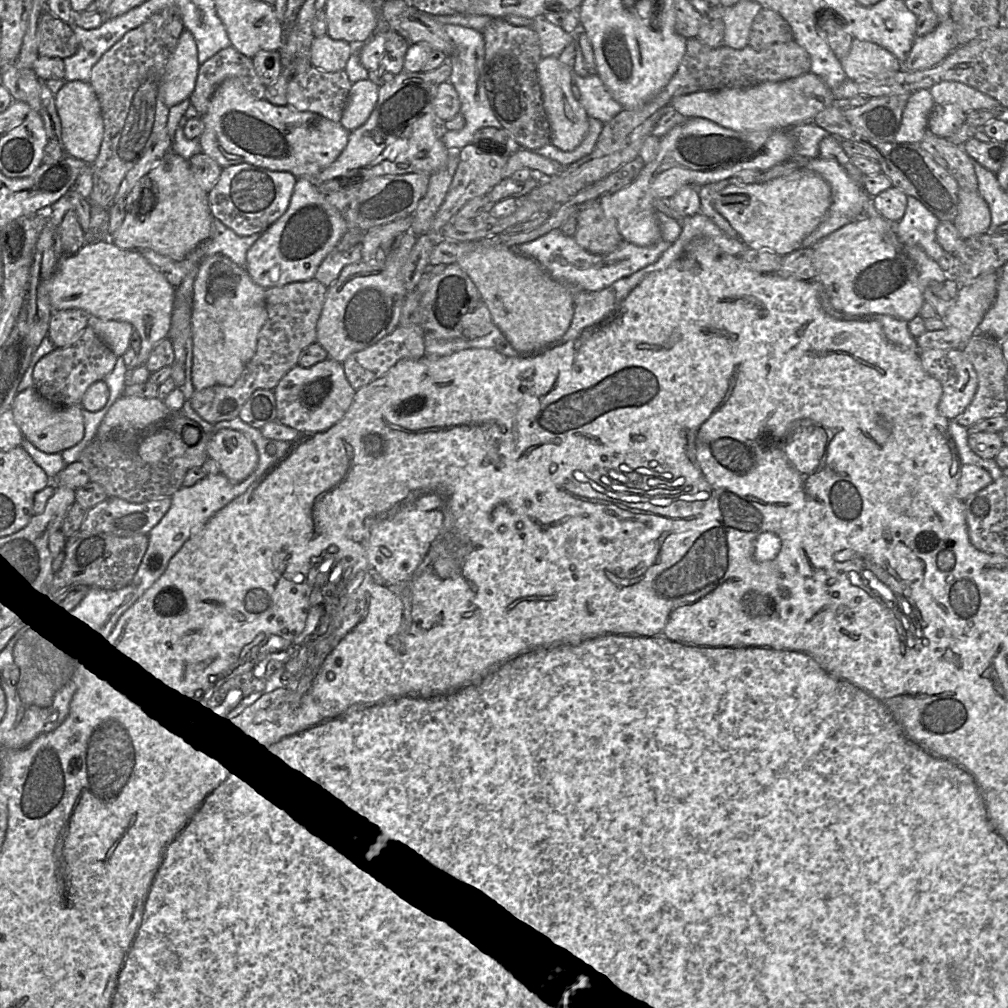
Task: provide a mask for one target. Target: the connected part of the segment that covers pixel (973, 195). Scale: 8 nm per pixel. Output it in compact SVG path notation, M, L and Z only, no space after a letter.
M959 189L958 214L953 221L962 239L989 231L990 210L987 202L977 192Z

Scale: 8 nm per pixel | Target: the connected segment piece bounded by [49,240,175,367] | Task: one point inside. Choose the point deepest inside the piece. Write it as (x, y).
(108, 282)

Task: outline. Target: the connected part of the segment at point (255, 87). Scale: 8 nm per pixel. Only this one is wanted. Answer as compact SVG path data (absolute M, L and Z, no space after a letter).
M233 45L220 50L200 65L195 89L189 97L199 116L203 116L218 86L227 78L237 78L246 91L256 99L265 99L267 87L258 77L252 58L249 58Z

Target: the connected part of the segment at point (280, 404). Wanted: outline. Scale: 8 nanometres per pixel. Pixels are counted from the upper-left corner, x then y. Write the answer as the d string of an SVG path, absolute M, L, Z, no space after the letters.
M329 358L309 368L294 366L272 391L276 400L276 420L300 433L321 432L339 422L356 392L345 376L342 363Z

